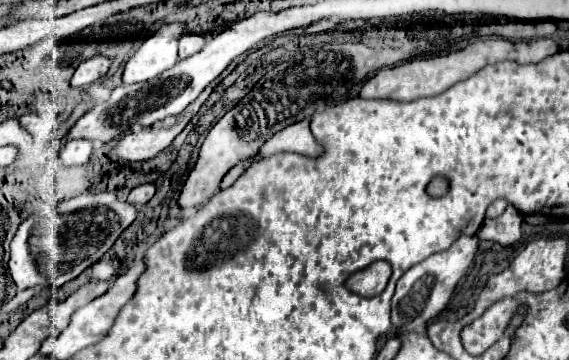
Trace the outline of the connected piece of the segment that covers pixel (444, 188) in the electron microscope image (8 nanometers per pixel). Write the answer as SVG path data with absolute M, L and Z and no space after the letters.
M434 176L434 178L430 180L428 188L426 188L426 192L428 192L430 196L434 196L434 198L444 196L448 190L450 190L450 182L448 182L448 178L444 178L444 176Z

